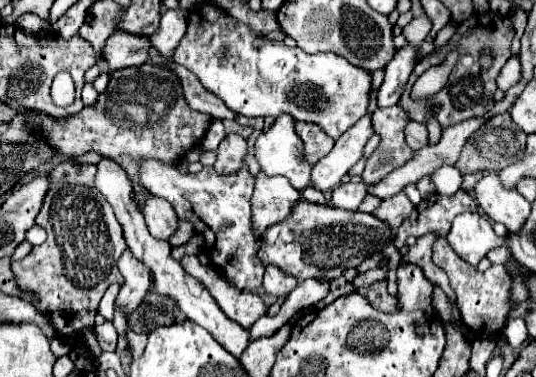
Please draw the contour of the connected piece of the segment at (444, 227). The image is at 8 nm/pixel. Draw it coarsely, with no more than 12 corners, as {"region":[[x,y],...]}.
{"region":[[466,190],[452,196],[432,194],[420,202],[394,240],[402,248],[408,236],[450,232],[460,212],[478,204]]}

